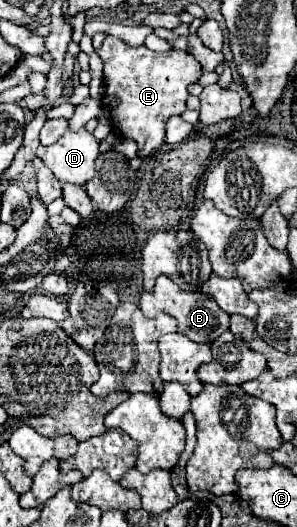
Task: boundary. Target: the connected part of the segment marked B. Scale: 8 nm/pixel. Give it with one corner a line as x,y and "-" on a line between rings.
159,276
155,290
153,292
143,292
139,308
143,310
145,316
155,318
159,312
165,312
173,316
179,322
179,330
183,336
187,336
193,342
201,344
211,344
217,336
221,336
225,330
229,330
229,314
225,314
213,298
207,298
203,292
185,292
181,290
173,280
167,276

